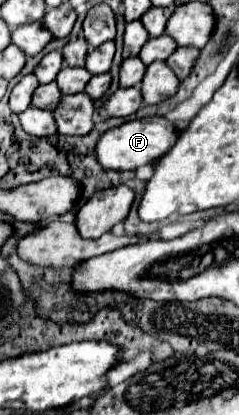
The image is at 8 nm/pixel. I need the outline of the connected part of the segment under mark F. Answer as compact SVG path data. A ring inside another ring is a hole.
M164 116L132 120L118 128L108 130L98 140L96 158L98 158L98 162L102 162L102 166L106 170L136 170L144 164L154 164L158 158L162 158L162 154L166 154L166 150L170 150L170 146L174 146L174 142L178 140L178 134L180 132L176 130L176 126L170 120L166 120Z

